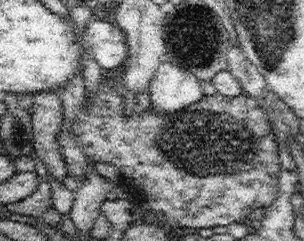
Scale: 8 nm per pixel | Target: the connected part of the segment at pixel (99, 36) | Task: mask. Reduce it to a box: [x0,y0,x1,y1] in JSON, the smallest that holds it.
[82,20,128,71]

